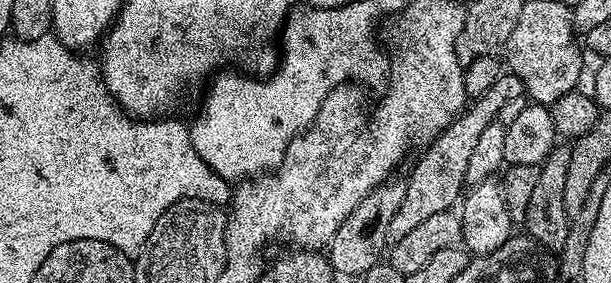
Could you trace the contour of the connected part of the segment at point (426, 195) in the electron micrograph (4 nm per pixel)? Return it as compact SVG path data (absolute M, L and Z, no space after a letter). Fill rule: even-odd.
M510 72L500 73L497 81L493 82L484 96L478 97L465 108L462 115L458 116L432 144L422 149L420 156L423 157L416 162L411 177L406 177L405 198L401 198L401 206L393 214L393 222L389 222L388 241L394 242L405 238L405 234L410 234L416 226L425 222L425 218L430 218L433 214L450 212L460 203L467 184L465 170L469 170L469 158L473 155L485 126L496 123L498 116L495 115L507 103L523 98L524 94L524 83L521 82L521 78Z

